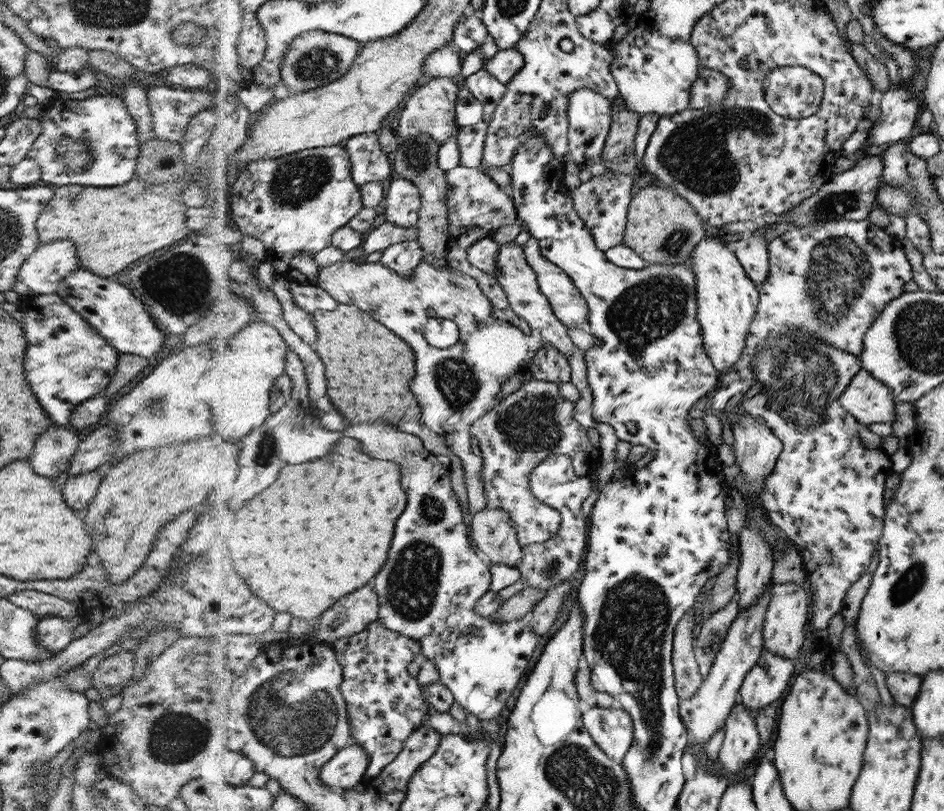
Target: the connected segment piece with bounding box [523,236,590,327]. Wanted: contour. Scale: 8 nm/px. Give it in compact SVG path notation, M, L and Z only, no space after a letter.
M531 236L523 248L529 264L538 277L539 288L550 301L555 315L567 327L590 324L589 304L571 276L543 255L537 238Z

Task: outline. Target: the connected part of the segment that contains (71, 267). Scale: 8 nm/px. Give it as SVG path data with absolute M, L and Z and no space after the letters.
M70 240L39 243L38 248L24 261L17 280L39 295L52 294L74 270L82 268L76 248Z

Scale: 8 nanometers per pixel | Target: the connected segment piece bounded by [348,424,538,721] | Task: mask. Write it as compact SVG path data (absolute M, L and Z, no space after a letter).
M362 424L348 428L350 436L364 442L364 448L376 458L394 460L403 466L403 488L409 498L408 512L400 518L396 530L396 544L392 548L392 560L384 566L384 572L376 578L376 590L381 598L379 622L393 631L411 636L421 642L423 654L433 660L440 669L441 681L455 693L457 702L467 713L474 714L480 721L489 721L504 712L506 700L512 696L520 678L524 676L530 658L536 650L538 636L531 629L533 614L528 612L522 619L496 622L476 612L477 602L491 588L490 565L481 558L466 537L467 523L462 502L452 486L452 469L440 462L436 454L424 448L424 440L414 433L406 433L386 424Z

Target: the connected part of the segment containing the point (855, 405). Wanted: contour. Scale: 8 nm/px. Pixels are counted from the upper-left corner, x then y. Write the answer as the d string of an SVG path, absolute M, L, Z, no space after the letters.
M860 371L860 376L852 381L852 388L844 393L844 408L856 416L862 426L878 423L892 424L899 419L891 388L883 381L876 380L871 372Z

